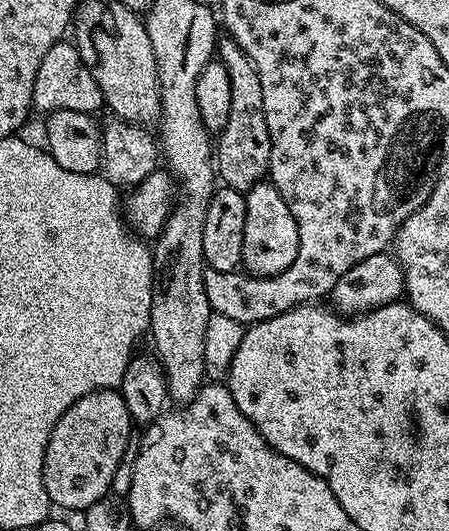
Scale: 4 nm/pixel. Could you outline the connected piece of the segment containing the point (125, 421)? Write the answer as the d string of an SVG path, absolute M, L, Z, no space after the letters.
M110 387L83 395L55 422L43 453L43 484L45 493L56 508L64 507L67 511L83 513L102 500L99 498L110 489L111 482L115 479L114 471L118 469L119 462L127 451L131 426L133 420L123 400L122 390Z

